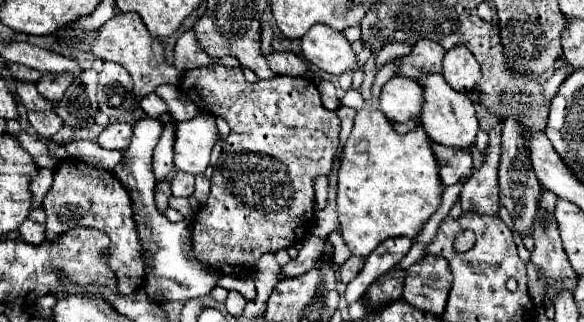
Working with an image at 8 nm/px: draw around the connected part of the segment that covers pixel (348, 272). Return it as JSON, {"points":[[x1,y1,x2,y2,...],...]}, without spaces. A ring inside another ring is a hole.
{"points":[[351,255,349,259,347,259,347,263,341,267,341,281,347,285,349,281,353,281,355,277,357,277,357,273,363,269,363,265,365,265,365,257,355,257,355,255]]}

